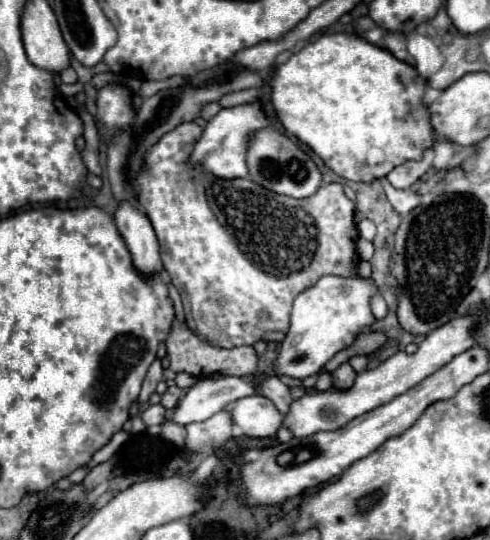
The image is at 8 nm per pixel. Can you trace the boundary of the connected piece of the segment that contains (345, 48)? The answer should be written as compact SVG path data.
M327 33L277 67L271 83L271 103L283 127L309 145L329 169L349 181L373 181L405 161L423 159L425 149L441 143L433 131L429 107L423 101L425 89L427 79L387 49L355 33Z

